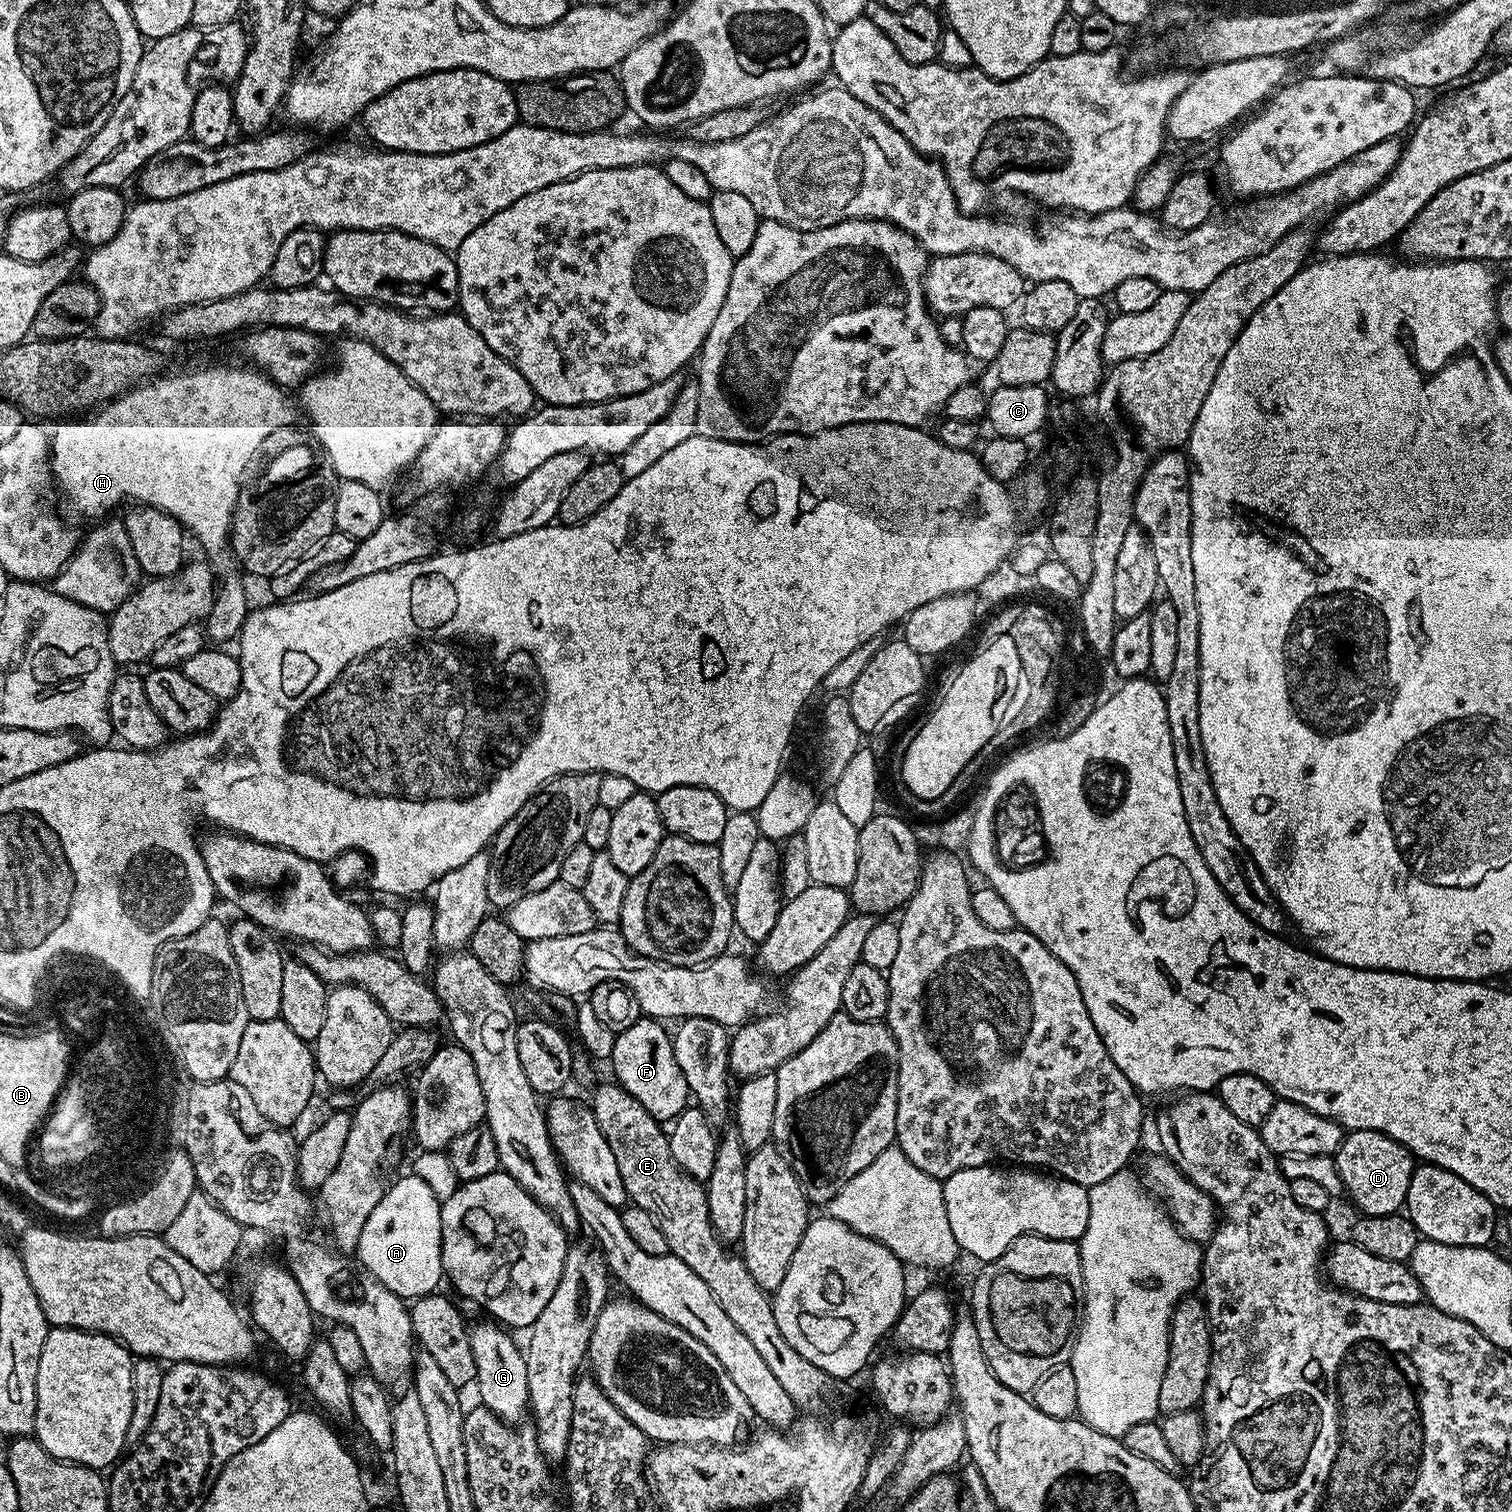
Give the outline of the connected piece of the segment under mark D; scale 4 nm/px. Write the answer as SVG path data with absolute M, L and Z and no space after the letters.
M1357 1128L1345 1135L1343 1142L1340 1143L1339 1150L1334 1153L1334 1159L1338 1174L1344 1183L1347 1199L1350 1198L1356 1203L1357 1213L1365 1216L1394 1215L1399 1213L1407 1205L1410 1178L1418 1164L1405 1144L1400 1144L1384 1132Z

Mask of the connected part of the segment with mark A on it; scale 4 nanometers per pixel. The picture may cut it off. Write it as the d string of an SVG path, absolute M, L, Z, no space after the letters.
M407 1174L397 1184L389 1183L378 1206L370 1210L366 1226L362 1226L354 1253L359 1267L399 1296L433 1295L444 1276L440 1205L434 1191L418 1176Z

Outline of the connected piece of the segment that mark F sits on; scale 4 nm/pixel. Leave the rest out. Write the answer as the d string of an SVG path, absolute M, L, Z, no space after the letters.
M641 1018L626 1030L616 1033L610 1067L616 1071L615 1079L651 1116L661 1122L671 1122L680 1111L689 1107L690 1093L686 1077L674 1059L672 1037L661 1021Z

